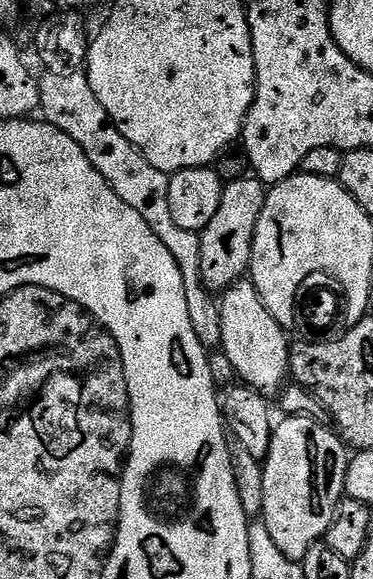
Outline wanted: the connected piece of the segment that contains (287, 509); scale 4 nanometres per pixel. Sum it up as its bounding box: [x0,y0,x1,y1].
[261,416,351,563]

